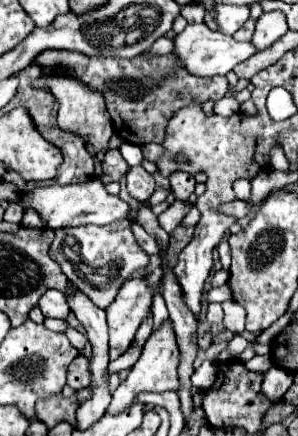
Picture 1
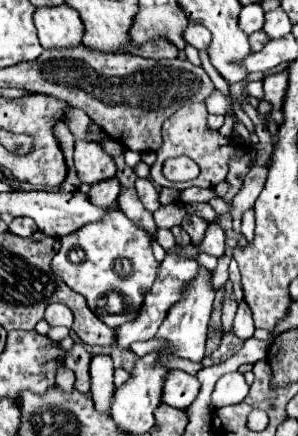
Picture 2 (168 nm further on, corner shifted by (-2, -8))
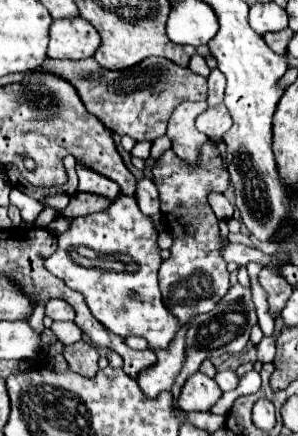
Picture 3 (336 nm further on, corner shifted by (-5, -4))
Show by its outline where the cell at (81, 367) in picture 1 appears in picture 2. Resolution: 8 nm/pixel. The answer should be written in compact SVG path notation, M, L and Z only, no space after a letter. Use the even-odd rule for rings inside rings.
M75 344L73 350L67 352L67 368L75 372L75 390L81 394L89 392L89 362L91 354L81 344Z

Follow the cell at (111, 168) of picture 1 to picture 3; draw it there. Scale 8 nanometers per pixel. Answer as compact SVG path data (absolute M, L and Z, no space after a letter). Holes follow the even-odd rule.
M76 192L70 198L70 204L62 210L62 216L66 216L68 220L74 220L78 216L88 216L94 212L102 212L110 206L110 200L102 200L100 196L90 196L84 192Z

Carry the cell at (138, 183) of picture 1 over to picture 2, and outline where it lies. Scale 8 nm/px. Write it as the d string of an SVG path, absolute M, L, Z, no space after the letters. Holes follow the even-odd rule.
M137 178L135 182L135 190L139 194L139 200L143 202L143 206L149 210L149 212L155 212L161 202L159 202L159 192L155 188L155 184L149 180L149 178Z

